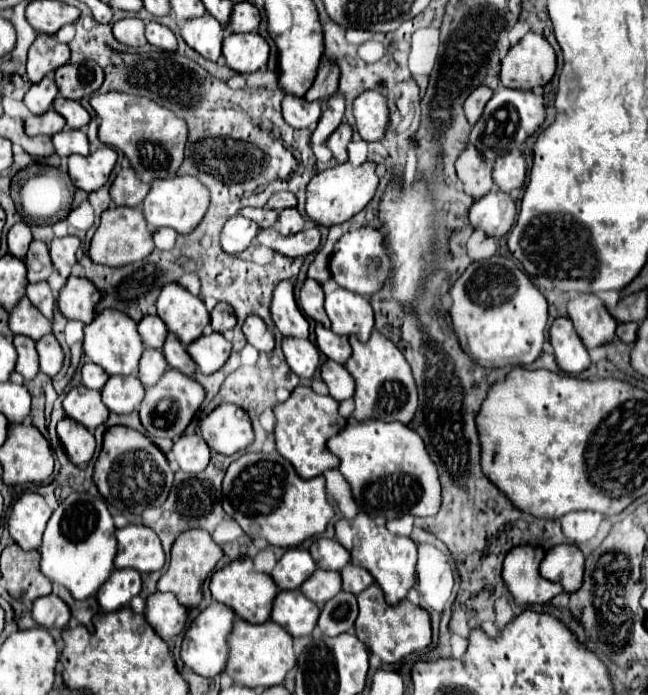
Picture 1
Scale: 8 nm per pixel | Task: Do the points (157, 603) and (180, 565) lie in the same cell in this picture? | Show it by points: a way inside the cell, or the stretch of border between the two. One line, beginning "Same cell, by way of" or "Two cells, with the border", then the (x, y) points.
Two cells, with the border (158, 590), (162, 592), (174, 593), (177, 596), (179, 603), (181, 603), (181, 605), (184, 605), (186, 608), (189, 609)

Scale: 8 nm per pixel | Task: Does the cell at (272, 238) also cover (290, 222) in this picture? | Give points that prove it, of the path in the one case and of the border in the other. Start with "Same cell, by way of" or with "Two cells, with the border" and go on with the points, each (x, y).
Two cells, with the border (276, 227), (282, 234), (294, 235), (295, 233), (300, 233), (301, 231), (303, 231), (303, 229), (306, 228), (308, 224)

